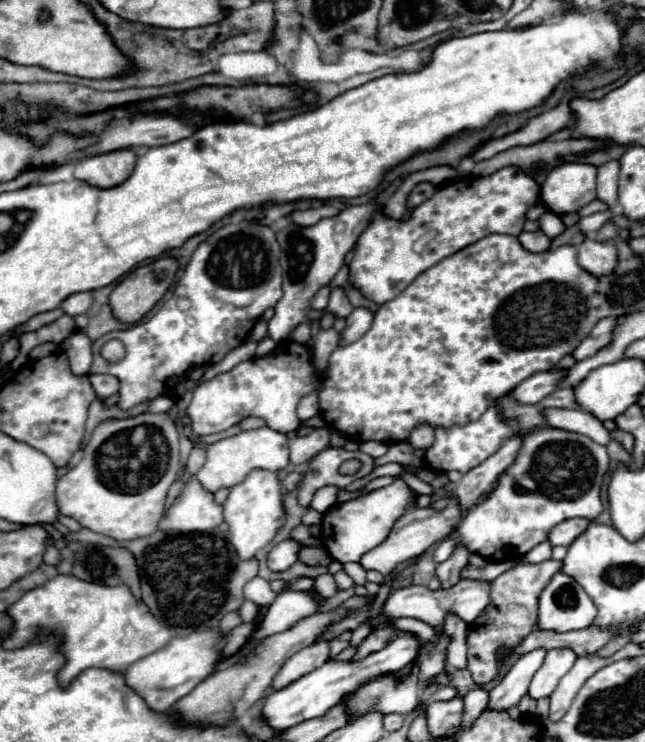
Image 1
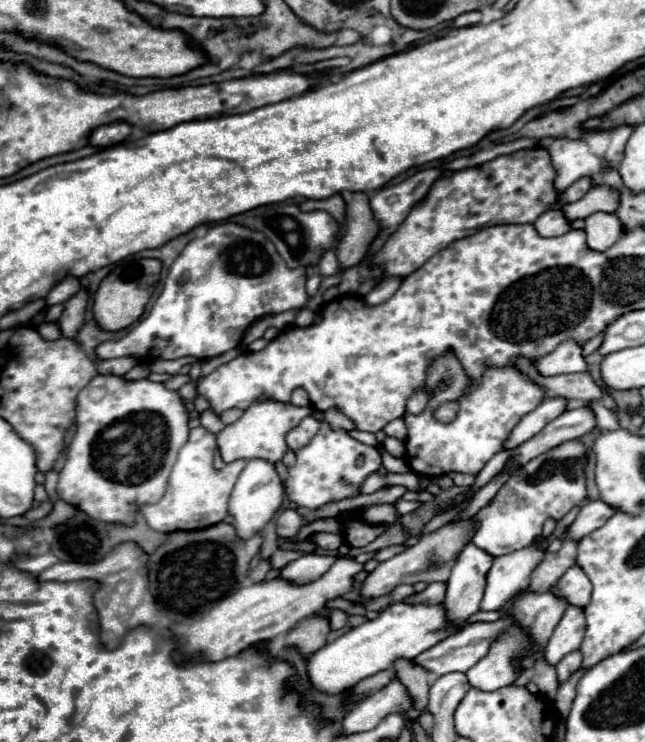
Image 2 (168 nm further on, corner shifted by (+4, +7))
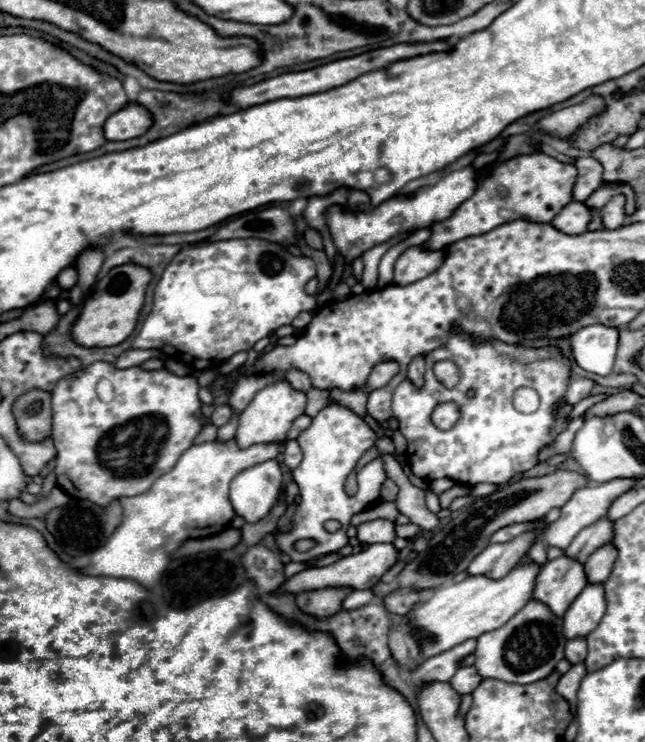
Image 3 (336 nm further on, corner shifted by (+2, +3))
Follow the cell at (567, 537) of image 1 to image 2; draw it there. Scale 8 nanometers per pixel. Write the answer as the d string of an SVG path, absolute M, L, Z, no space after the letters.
M602 499L596 501L588 501L582 511L578 513L578 517L574 519L574 525L570 525L570 533L564 539L582 539L586 537L586 533L592 533L594 529L602 527L618 509L604 503Z

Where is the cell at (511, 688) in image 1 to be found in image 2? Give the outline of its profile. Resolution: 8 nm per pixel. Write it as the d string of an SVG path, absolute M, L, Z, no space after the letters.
M552 589L544 593L524 591L512 601L508 611L478 611L469 617L467 622L494 622L503 617L513 617L518 623L526 625L530 633L534 633L534 641L548 641L566 607L566 599L558 597Z

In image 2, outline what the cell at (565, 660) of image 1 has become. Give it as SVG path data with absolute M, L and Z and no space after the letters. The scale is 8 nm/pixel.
M568 605L564 617L560 619L560 623L556 625L548 645L546 645L546 653L544 659L548 663L558 663L566 653L576 651L582 643L586 631L586 617L584 617L584 609L576 607L576 605Z

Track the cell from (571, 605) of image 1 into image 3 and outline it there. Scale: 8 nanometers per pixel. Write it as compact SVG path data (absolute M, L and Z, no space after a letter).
M606 543L604 547L600 547L598 551L594 551L588 561L584 563L584 571L586 571L586 581L588 583L604 583L612 571L612 563L616 559L616 549Z

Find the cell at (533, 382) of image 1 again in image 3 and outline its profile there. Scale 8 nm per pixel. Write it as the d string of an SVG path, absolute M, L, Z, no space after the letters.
M590 325L570 337L574 361L588 373L610 375L616 355L618 329L604 325Z

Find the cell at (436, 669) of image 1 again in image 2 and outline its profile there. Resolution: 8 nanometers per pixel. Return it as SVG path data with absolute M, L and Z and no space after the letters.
M468 543L452 569L446 591L446 609L454 617L470 617L480 611L480 601L486 589L486 575L492 567L494 557L484 549Z

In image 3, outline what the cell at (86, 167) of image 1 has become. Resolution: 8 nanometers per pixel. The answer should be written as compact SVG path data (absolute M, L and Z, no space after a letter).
M128 103L122 111L108 117L104 123L104 137L106 141L126 141L146 133L152 125L150 113L136 103Z

